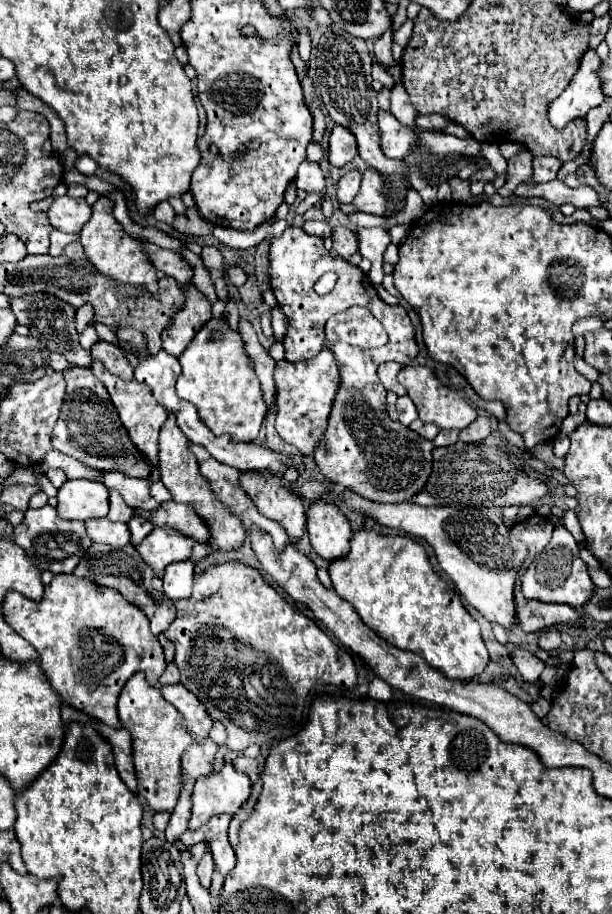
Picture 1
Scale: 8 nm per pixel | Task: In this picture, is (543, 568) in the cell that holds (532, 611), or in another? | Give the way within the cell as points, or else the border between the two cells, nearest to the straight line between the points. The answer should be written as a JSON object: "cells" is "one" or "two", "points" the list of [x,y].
{"cells":"two","points":[[522,590],[527,599],[573,606],[573,609],[580,611]]}

